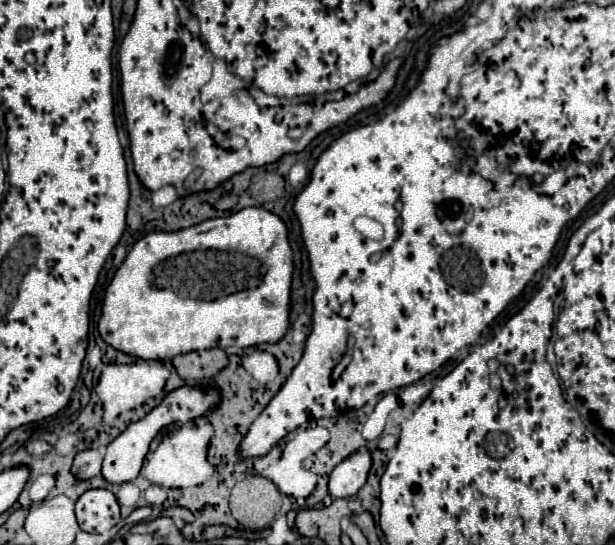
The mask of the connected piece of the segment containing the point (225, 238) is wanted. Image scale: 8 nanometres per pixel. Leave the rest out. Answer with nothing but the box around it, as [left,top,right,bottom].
[99,207,293,359]

